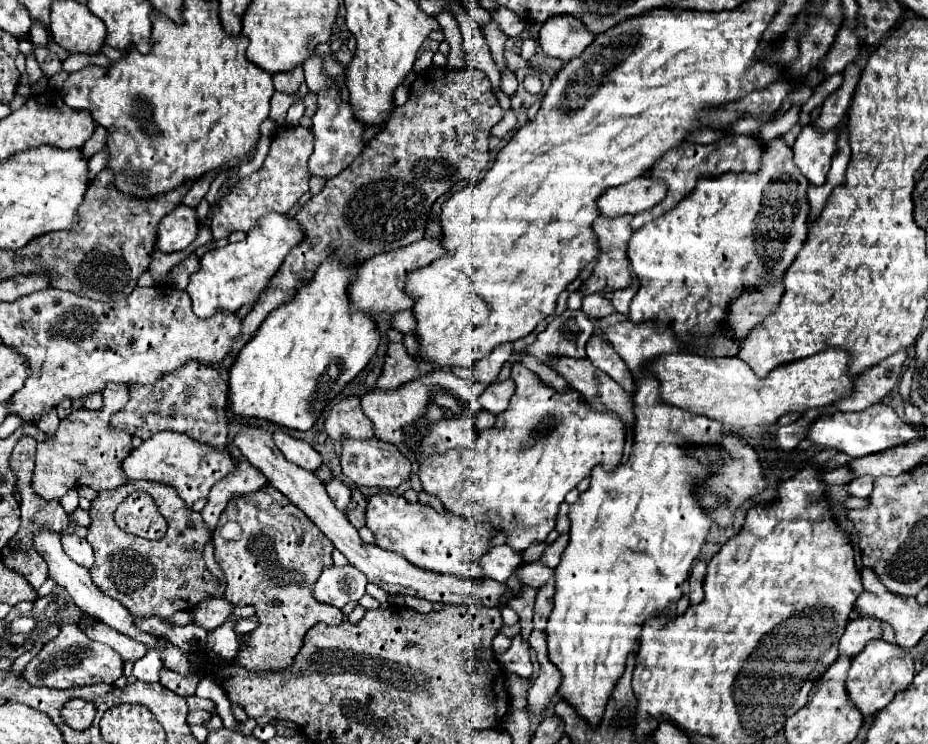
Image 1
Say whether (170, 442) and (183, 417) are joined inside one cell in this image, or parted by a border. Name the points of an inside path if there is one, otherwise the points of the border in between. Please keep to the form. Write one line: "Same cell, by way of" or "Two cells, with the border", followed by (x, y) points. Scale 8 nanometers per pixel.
Two cells, with the border (143, 441), (147, 441), (156, 433), (171, 431), (174, 433), (184, 433), (184, 435), (191, 437), (194, 441), (199, 441), (219, 450), (230, 449)

